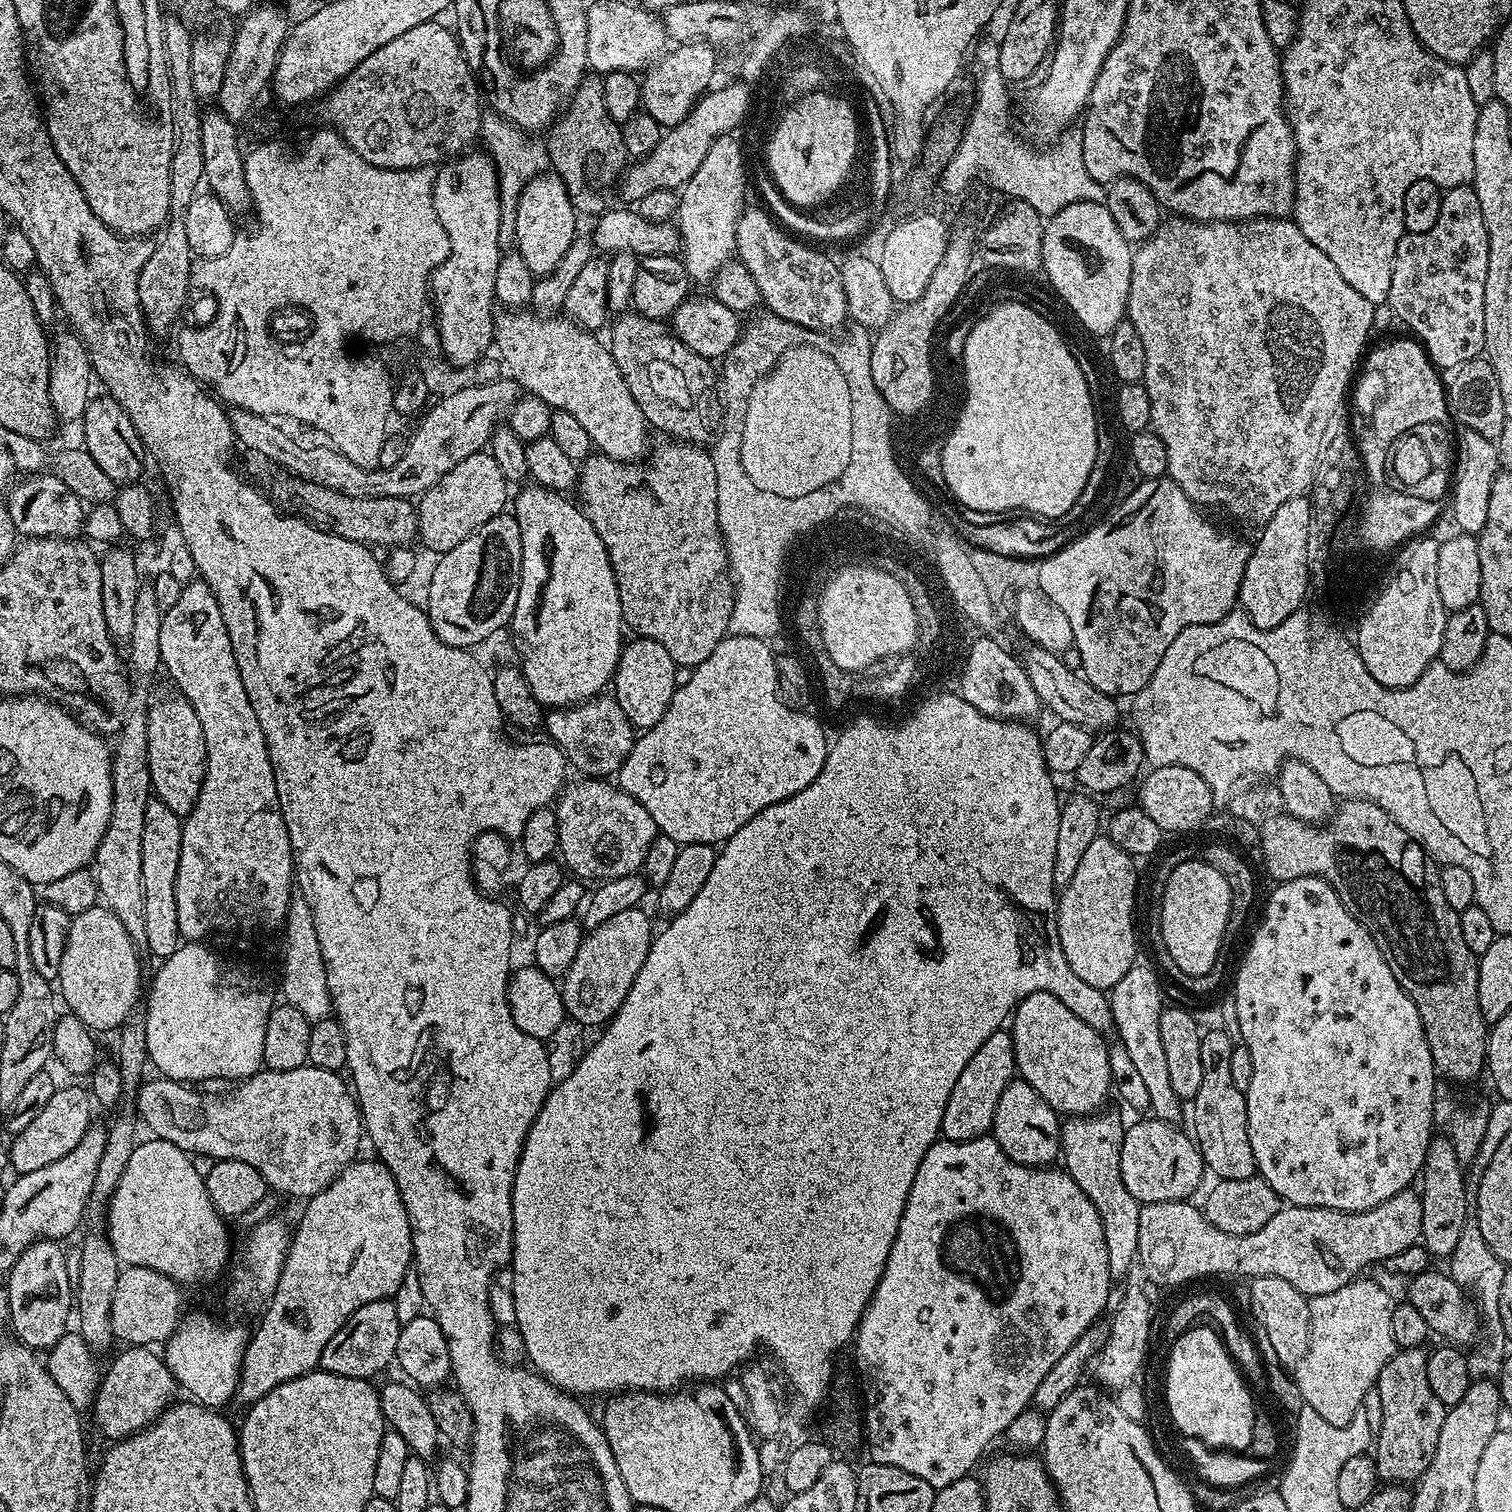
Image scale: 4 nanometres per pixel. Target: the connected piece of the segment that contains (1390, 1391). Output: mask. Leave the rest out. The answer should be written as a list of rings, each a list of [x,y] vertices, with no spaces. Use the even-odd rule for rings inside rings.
[[[1405,1348],[1386,1362],[1376,1380],[1374,1392],[1380,1395],[1380,1424],[1378,1420],[1374,1455],[1380,1479],[1388,1484],[1404,1486],[1419,1480],[1438,1447],[1438,1433],[1442,1431],[1446,1409],[1438,1398],[1434,1398],[1434,1390],[1430,1390],[1426,1378],[1427,1361],[1428,1352],[1424,1348]]]

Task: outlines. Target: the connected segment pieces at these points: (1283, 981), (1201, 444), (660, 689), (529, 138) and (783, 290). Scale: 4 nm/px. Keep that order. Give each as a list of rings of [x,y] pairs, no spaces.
[[[1303,876],[1302,878],[1285,880],[1277,883],[1275,887],[1276,889],[1268,896],[1268,905],[1264,908],[1264,917],[1261,918],[1260,925],[1257,926],[1256,933],[1253,934],[1252,941],[1249,942],[1248,949],[1244,952],[1244,961],[1241,962],[1240,969],[1236,972],[1236,989],[1234,989],[1237,1002],[1238,1026],[1240,1027],[1239,1039],[1246,1046],[1246,1050],[1250,1050],[1250,1062],[1254,1066],[1254,1074],[1250,1078],[1250,1086],[1246,1093],[1248,1098],[1246,1102],[1246,1114],[1248,1115],[1248,1129],[1250,1130],[1250,1147],[1254,1150],[1256,1170],[1258,1175],[1278,1193],[1281,1201],[1285,1205],[1295,1206],[1297,1208],[1333,1208],[1334,1210],[1342,1210],[1343,1212],[1370,1210],[1374,1206],[1378,1206],[1382,1202],[1394,1198],[1394,1194],[1398,1194],[1403,1188],[1412,1188],[1414,1181],[1421,1175],[1424,1159],[1426,1158],[1426,1150],[1430,1146],[1430,1142],[1434,1139],[1434,1131],[1432,1132],[1436,1114],[1434,1110],[1434,1090],[1438,1083],[1436,1063],[1432,1060],[1430,1046],[1424,1037],[1422,1018],[1418,1014],[1414,1002],[1406,994],[1406,990],[1402,990],[1398,978],[1394,978],[1394,970],[1386,962],[1382,950],[1378,950],[1378,946],[1374,942],[1372,935],[1366,930],[1366,926],[1359,924],[1350,914],[1350,910],[1346,910],[1346,906],[1342,906],[1342,902],[1338,898],[1335,890],[1325,880],[1317,876]]]
[[[1173,215],[1168,219],[1161,222],[1156,228],[1156,233],[1149,236],[1143,244],[1133,251],[1132,269],[1130,270],[1130,294],[1128,295],[1128,310],[1126,313],[1126,318],[1132,323],[1134,330],[1138,330],[1138,338],[1142,338],[1142,346],[1146,350],[1146,370],[1144,371],[1142,383],[1144,389],[1150,394],[1150,414],[1152,415],[1150,428],[1151,431],[1158,434],[1158,438],[1162,438],[1162,446],[1166,446],[1167,475],[1192,499],[1193,504],[1197,506],[1209,504],[1212,508],[1225,508],[1230,515],[1237,516],[1238,519],[1245,520],[1248,524],[1263,526],[1270,518],[1274,518],[1274,510],[1278,510],[1278,506],[1282,506],[1282,502],[1286,502],[1295,496],[1303,496],[1309,491],[1307,488],[1308,484],[1310,488],[1314,480],[1313,472],[1315,464],[1318,462],[1318,454],[1324,448],[1324,445],[1328,444],[1329,437],[1332,437],[1333,433],[1337,432],[1341,409],[1343,406],[1349,406],[1350,404],[1350,389],[1353,387],[1354,377],[1361,367],[1362,357],[1366,352],[1364,347],[1368,344],[1368,335],[1373,335],[1374,332],[1372,323],[1374,322],[1375,307],[1370,302],[1366,302],[1366,298],[1362,298],[1362,294],[1358,294],[1358,290],[1354,290],[1354,286],[1350,286],[1346,282],[1346,278],[1342,278],[1342,274],[1338,274],[1334,262],[1330,262],[1330,258],[1326,258],[1326,254],[1322,254],[1322,250],[1318,250],[1318,246],[1314,246],[1314,242],[1310,242],[1310,238],[1306,238],[1306,234],[1302,234],[1302,230],[1298,230],[1298,226],[1291,219],[1257,218],[1239,222],[1234,220],[1201,222],[1198,220],[1186,220],[1178,215]]]
[[[632,638],[620,649],[620,661],[614,677],[614,695],[618,706],[622,706],[622,714],[630,718],[633,728],[647,730],[662,722],[662,714],[666,714],[666,706],[670,706],[670,698],[674,698],[677,689],[674,684],[676,666],[662,642]]]
[[[484,110],[480,113],[480,135],[479,139],[484,140],[483,151],[491,158],[492,164],[496,167],[496,177],[500,187],[500,243],[508,246],[516,239],[516,203],[525,188],[534,177],[541,175],[549,167],[548,153],[545,145],[540,144],[535,135],[529,134],[516,124],[510,123],[506,118],[502,118],[497,112]]]
[[[745,207],[738,218],[735,255],[746,266],[746,270],[750,270],[750,278],[754,278],[754,282],[758,286],[763,307],[768,307],[765,309],[771,315],[782,318],[786,322],[794,322],[803,328],[813,328],[815,332],[831,333],[832,328],[836,328],[840,323],[848,320],[840,265],[835,259],[832,261],[826,253],[819,252],[818,249],[811,248],[811,246],[816,247],[781,227],[763,207]]]

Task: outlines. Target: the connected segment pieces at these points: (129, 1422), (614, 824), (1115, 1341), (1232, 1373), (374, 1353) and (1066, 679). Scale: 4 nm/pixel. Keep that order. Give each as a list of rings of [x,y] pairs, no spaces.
[[[128,1346],[122,1351],[108,1369],[103,1369],[102,1379],[90,1407],[97,1430],[108,1442],[124,1440],[150,1427],[167,1408],[172,1407],[178,1393],[174,1374],[170,1374],[159,1351],[148,1346]]]
[[[594,778],[581,781],[565,787],[554,804],[554,811],[558,818],[559,846],[557,851],[563,865],[571,875],[585,881],[617,880],[620,877],[639,873],[643,869],[654,838],[660,834],[657,824],[636,798],[626,794],[617,785]]]
[[[1129,1279],[1124,1285],[1122,1300],[1109,1321],[1108,1338],[1102,1352],[1096,1356],[1092,1364],[1092,1372],[1096,1374],[1103,1387],[1119,1390],[1133,1383],[1146,1358],[1152,1332],[1152,1306],[1142,1283]]]
[[[1193,1326],[1171,1341],[1168,1381],[1164,1384],[1168,1412],[1181,1437],[1198,1439],[1211,1449],[1243,1453],[1250,1446],[1250,1434],[1254,1434],[1257,1405],[1252,1405],[1249,1385],[1230,1357],[1221,1333],[1212,1326],[1200,1327]]]
[[[395,1299],[379,1300],[362,1306],[362,1310],[354,1310],[350,1318],[326,1342],[326,1350],[322,1350],[320,1368],[330,1374],[338,1374],[346,1378],[358,1378],[371,1381],[389,1363],[395,1361],[398,1350],[398,1334],[402,1327],[402,1315],[396,1309]]]
[[[1028,646],[1024,656],[1022,655],[1024,669],[1041,705],[1047,711],[1049,708],[1056,715],[1057,721],[1065,720],[1074,726],[1082,726],[1093,734],[1103,734],[1115,729],[1120,720],[1120,708],[1116,705],[1119,703],[1113,697],[1102,694],[1102,690],[1090,686],[1090,682],[1073,665],[1072,669],[1064,659],[1063,655],[1035,646]]]

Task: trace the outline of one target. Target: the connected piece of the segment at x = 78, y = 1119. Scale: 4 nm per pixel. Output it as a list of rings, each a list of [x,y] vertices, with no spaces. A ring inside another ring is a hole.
[[[57,1087],[54,1098],[46,1102],[46,1107],[38,1110],[38,1118],[26,1126],[26,1130],[15,1133],[11,1137],[12,1144],[8,1148],[8,1163],[11,1171],[16,1174],[30,1174],[30,1170],[42,1170],[42,1166],[50,1166],[50,1162],[58,1162],[65,1154],[70,1154],[82,1136],[94,1122],[92,1116],[94,1101],[89,1089]]]

